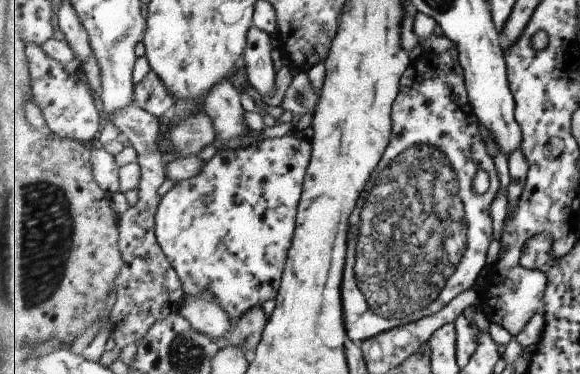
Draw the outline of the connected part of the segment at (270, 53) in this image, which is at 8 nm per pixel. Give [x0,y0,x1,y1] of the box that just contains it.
[242,25,277,96]

